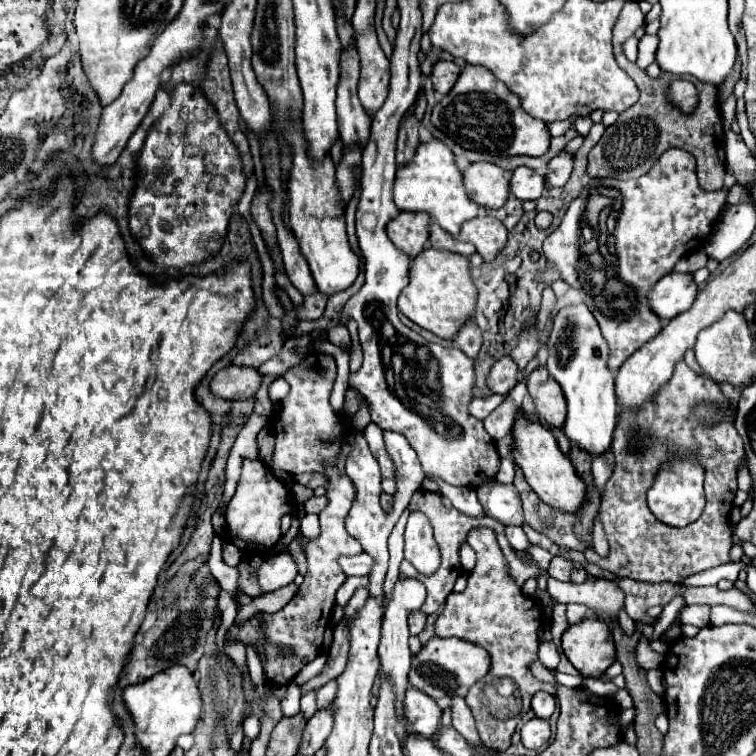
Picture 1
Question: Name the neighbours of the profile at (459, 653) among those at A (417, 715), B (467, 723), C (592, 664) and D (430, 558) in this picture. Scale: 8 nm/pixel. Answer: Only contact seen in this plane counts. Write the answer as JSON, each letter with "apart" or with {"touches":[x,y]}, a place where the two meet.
{"A":{"touches":[422,691]},"B":{"touches":[458,695]},"C":"apart","D":"apart"}

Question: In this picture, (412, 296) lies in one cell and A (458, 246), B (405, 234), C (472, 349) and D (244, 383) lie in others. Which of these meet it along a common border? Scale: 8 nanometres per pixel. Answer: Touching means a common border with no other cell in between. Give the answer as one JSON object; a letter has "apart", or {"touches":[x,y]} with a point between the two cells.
{"A":{"touches":[447,250]},"B":{"touches":[420,252]},"C":{"touches":[460,326]},"D":"apart"}

